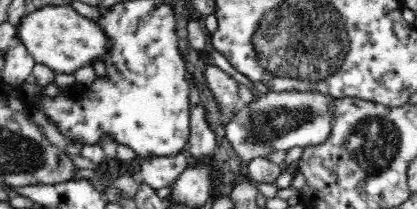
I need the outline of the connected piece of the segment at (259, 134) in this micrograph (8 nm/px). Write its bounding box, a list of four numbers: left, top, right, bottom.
[227,90,333,164]

